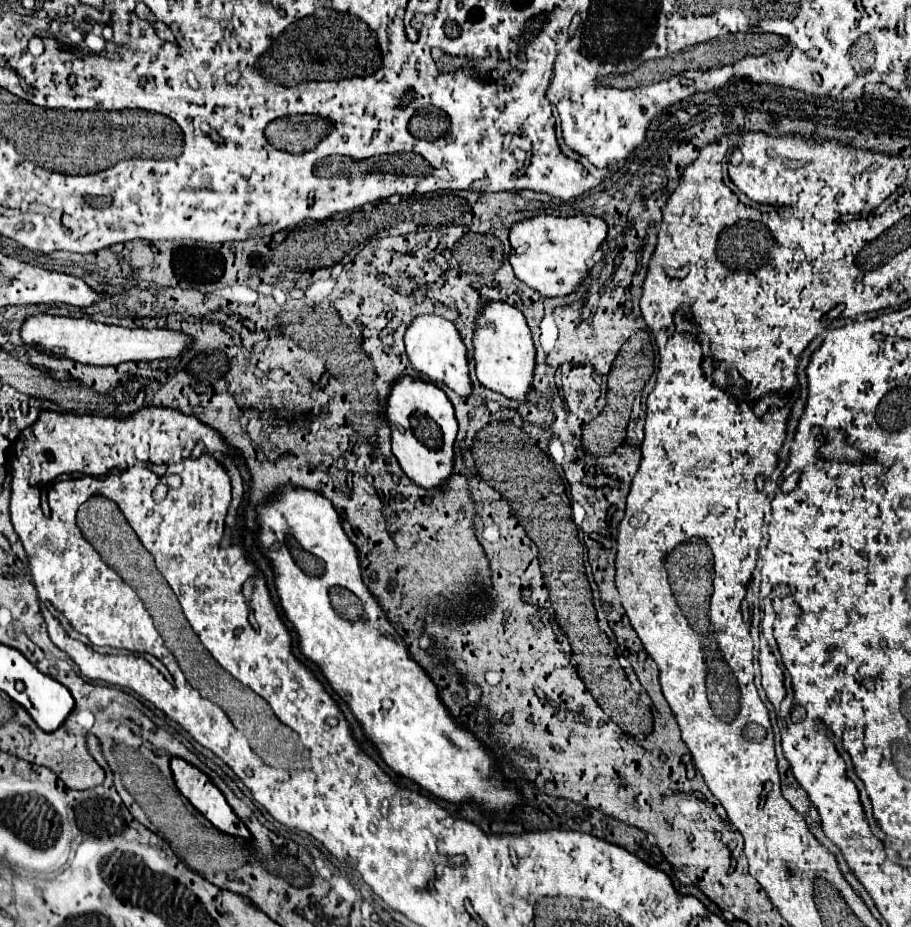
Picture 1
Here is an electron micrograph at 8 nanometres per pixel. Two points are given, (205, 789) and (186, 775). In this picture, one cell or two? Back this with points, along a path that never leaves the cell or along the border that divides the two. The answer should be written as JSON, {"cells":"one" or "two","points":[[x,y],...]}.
{"cells":"one","points":[[203,792]]}

